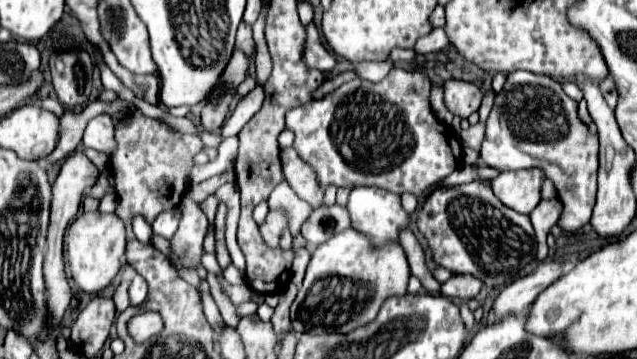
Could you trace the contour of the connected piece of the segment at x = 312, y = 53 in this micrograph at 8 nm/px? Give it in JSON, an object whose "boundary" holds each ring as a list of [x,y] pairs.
{"boundary":[[[310,22],[306,26],[306,42],[304,42],[304,64],[318,68],[322,72],[330,72],[336,66],[336,58],[324,48],[320,34],[314,26],[314,22]]]}

